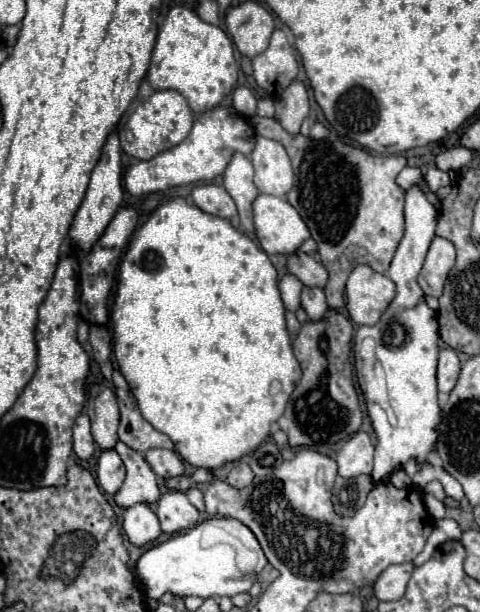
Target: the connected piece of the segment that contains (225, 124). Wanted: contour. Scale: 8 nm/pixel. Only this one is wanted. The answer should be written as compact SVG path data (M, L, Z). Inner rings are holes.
M217 106L207 112L203 112L189 136L175 148L165 150L163 154L157 154L149 162L135 162L127 168L125 172L125 188L133 196L143 196L151 192L163 192L173 186L183 186L183 184L193 184L193 182L203 182L203 180L213 180L215 176L223 174L227 162L231 160L231 154L243 152L251 154L251 146L255 144L255 134L251 126L247 126L247 118L243 116L229 116L231 106Z

